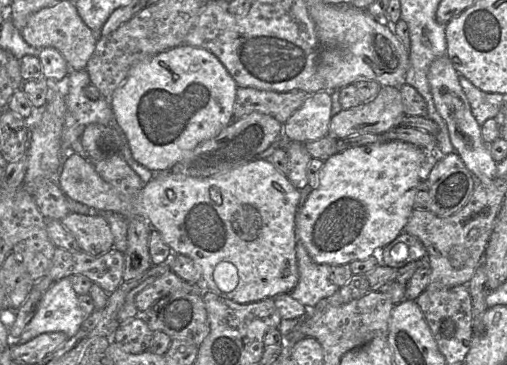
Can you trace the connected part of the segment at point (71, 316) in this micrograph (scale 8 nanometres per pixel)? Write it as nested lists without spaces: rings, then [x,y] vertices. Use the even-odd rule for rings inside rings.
[[[62,278],[43,293],[38,309],[26,325],[18,343],[26,343],[48,332],[62,332],[71,338],[77,334],[86,317],[79,306],[71,278]]]

